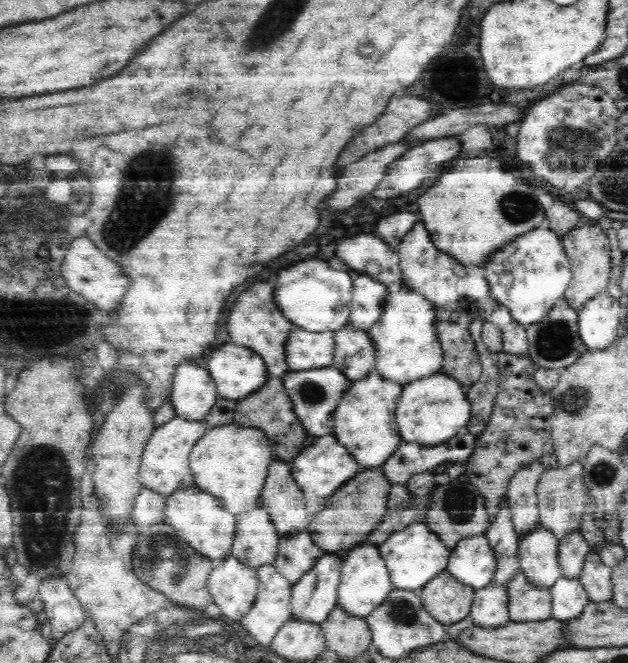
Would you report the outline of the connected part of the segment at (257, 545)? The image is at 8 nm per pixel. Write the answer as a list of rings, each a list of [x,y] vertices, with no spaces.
[[[260,500],[256,508],[235,516],[236,533],[231,555],[252,568],[273,565],[281,536]]]

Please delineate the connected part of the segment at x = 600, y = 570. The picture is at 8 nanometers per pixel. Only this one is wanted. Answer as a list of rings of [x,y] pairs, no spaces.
[[[589,553],[584,562],[580,580],[589,601],[608,602],[612,600],[612,567],[603,564],[597,553]]]

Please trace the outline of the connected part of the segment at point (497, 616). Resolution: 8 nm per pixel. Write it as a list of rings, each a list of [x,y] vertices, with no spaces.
[[[490,583],[481,589],[475,589],[475,599],[470,616],[474,626],[481,628],[500,628],[508,624],[508,593],[504,585]]]

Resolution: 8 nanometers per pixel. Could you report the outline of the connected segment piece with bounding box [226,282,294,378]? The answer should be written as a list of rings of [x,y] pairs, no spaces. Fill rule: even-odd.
[[[256,282],[248,286],[238,296],[234,306],[228,310],[226,332],[230,334],[232,343],[248,347],[259,354],[264,359],[269,375],[282,378],[289,370],[285,361],[285,342],[294,324],[280,314],[272,296],[274,296],[272,282]]]

